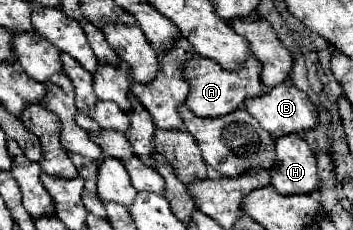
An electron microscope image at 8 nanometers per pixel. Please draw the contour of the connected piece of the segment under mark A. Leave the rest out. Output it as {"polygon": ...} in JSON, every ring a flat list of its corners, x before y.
{"polygon":[[193,57,183,65,183,77,189,81,189,95,185,105,199,117,221,117,227,115,235,109,243,109,243,101,247,97,257,97,265,91,261,83,261,63,255,57,249,57,237,71,225,71,221,69,215,61,203,59,203,57]]}

